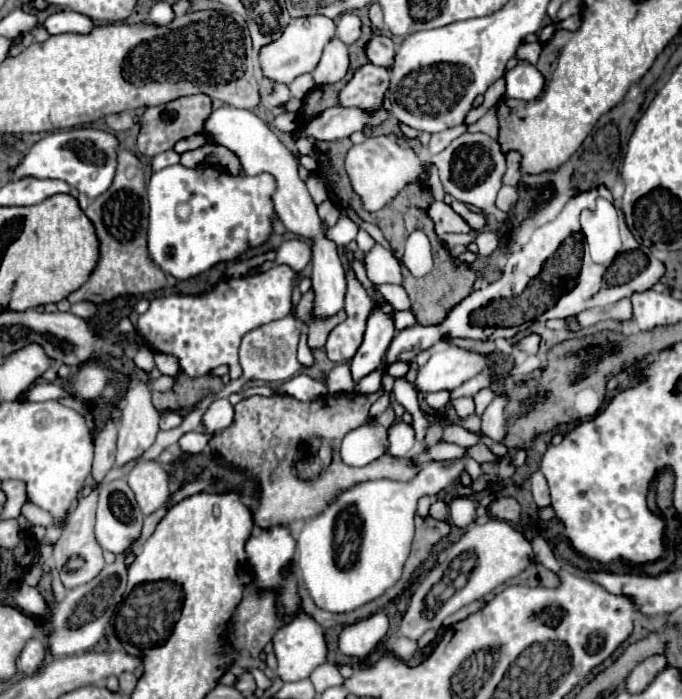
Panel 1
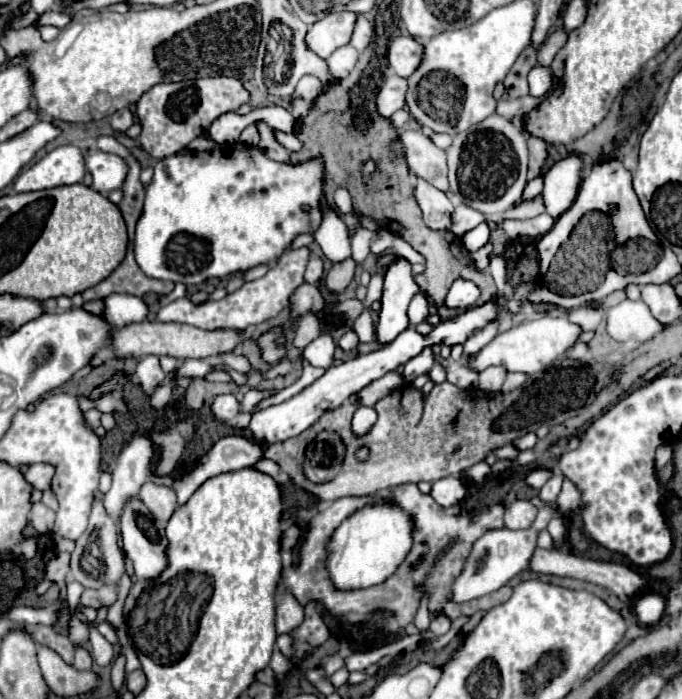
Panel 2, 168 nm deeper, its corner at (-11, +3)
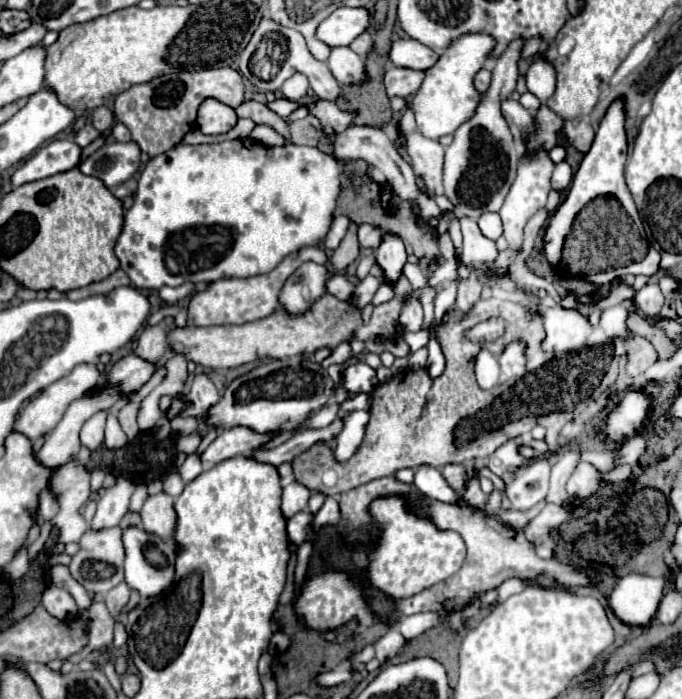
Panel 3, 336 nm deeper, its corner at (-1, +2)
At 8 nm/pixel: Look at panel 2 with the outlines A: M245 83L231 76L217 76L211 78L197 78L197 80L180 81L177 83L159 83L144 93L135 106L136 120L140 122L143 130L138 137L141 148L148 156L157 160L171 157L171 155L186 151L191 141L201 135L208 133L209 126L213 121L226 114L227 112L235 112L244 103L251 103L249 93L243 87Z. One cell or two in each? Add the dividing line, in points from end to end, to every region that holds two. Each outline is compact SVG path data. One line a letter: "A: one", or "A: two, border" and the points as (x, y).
A: one

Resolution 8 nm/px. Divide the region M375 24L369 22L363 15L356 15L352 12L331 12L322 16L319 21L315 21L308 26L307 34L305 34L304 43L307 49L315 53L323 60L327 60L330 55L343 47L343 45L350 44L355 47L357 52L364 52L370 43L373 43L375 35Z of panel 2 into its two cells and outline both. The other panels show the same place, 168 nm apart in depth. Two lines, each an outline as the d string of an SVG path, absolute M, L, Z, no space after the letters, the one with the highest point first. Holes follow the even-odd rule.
M347 11L331 12L322 16L319 21L308 26L304 38L307 49L327 60L336 49L350 44L356 17L355 13Z
M357 15L353 34L351 34L350 45L357 52L364 52L370 43L373 43L375 35L375 24L369 22L363 15Z

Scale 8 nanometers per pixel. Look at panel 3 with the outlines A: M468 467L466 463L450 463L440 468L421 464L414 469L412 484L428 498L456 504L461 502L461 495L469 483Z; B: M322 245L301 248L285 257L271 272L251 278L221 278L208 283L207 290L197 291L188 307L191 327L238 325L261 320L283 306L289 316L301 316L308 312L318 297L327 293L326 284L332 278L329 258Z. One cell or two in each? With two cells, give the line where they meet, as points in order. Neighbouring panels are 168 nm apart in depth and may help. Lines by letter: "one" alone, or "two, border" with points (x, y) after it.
A: two, border (440, 468), (440, 474), (444, 481), (460, 496)
B: two, border (328, 265), (306, 260), (284, 282), (277, 297), (279, 305)

